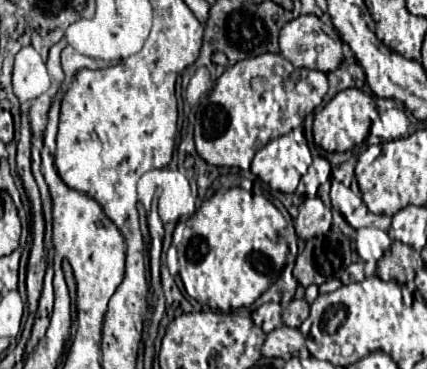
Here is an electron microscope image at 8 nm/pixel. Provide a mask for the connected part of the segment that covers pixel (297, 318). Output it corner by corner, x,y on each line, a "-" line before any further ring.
293,299
283,309
283,323
287,327
299,327
309,317
309,303
305,299

